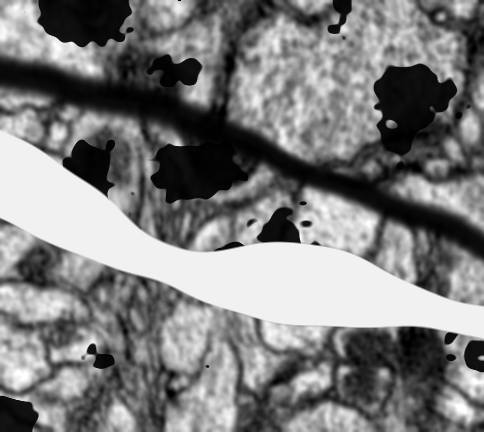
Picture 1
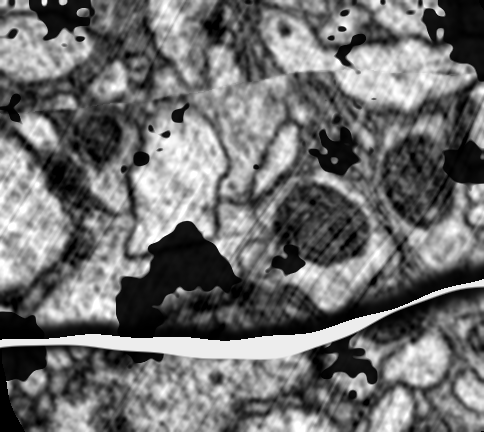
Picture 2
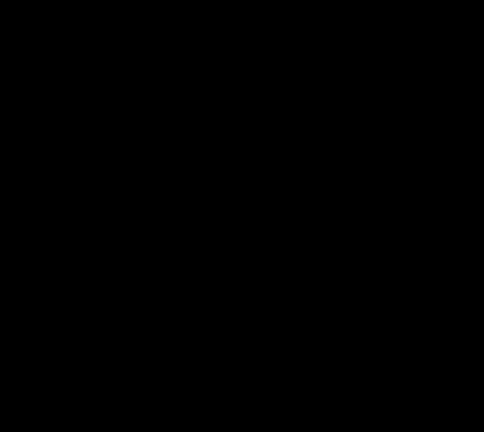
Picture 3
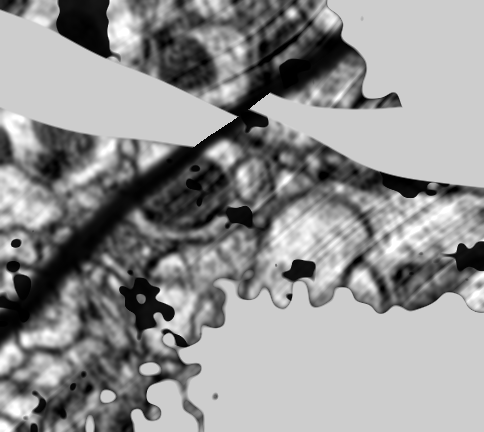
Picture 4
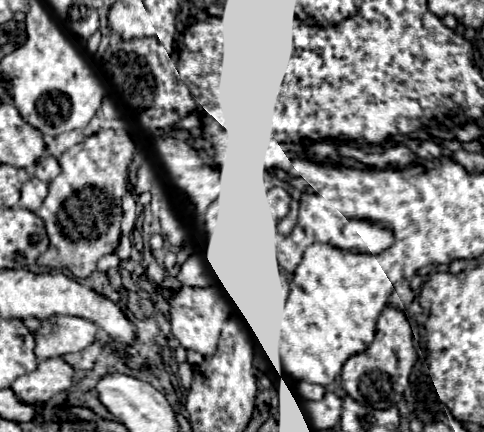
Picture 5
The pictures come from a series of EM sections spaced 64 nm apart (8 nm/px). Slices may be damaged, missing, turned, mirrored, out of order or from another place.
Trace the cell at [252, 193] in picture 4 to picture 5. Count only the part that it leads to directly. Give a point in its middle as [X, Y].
[447, 217]

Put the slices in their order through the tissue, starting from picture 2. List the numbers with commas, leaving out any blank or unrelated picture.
2, 5, 1, 4

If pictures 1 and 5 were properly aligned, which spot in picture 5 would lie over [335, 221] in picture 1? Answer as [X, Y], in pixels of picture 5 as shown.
[328, 310]

